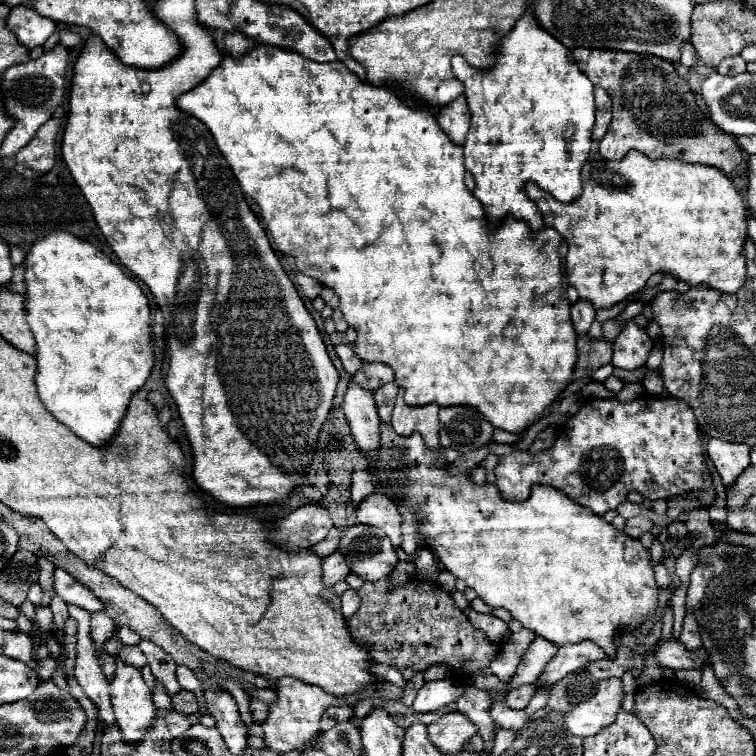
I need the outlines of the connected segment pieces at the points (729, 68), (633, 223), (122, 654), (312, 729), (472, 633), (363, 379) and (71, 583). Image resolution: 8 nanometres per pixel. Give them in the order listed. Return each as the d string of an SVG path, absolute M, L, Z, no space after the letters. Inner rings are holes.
M740 55L728 57L728 59L724 59L724 61L718 65L716 71L718 71L720 75L736 75L736 73L744 73L744 71L746 71L746 61L744 61Z
M640 151L620 161L588 161L582 169L584 193L570 205L558 203L534 183L526 185L528 197L544 217L544 225L556 229L568 243L568 281L578 289L580 299L590 299L594 309L608 309L642 289L654 273L672 275L690 287L704 285L720 293L736 293L746 281L744 243L748 239L748 209L730 177L722 171L684 163L680 159L652 161Z
M138 645L124 646L120 650L118 656L126 663L129 663L139 669L147 664L147 659Z
M294 677L280 679L278 687L276 687L276 695L278 695L278 703L270 705L270 715L262 723L268 747L272 751L276 751L278 755L286 755L290 751L304 753L304 751L314 749L318 737L322 735L320 717L322 717L324 709L330 707L330 705L336 705L338 699L332 697L332 695L328 695L328 693L324 693L316 685L308 685L308 683L298 681Z
M384 579L376 583L364 583L358 593L362 603L360 609L350 617L348 627L354 639L366 645L378 663L396 667L398 671L404 671L408 667L414 671L424 671L432 665L442 663L452 671L462 669L462 675L470 675L478 669L486 669L498 655L496 643L490 643L490 639L482 631L474 629L468 617L456 607L450 593L442 591L440 585L432 581L428 581L428 585L418 583L418 589L408 583L390 591L388 579ZM378 615L382 617L382 621L378 621Z
M364 363L364 367L356 375L352 375L352 381L358 383L362 389L376 391L378 387L394 381L394 373L386 365L380 365L380 363Z
M56 569L54 571L54 591L72 605L78 605L82 609L86 609L88 613L96 613L104 609L104 603L100 599L96 599L94 593L90 593L88 587L84 587L80 581L76 581L70 573Z

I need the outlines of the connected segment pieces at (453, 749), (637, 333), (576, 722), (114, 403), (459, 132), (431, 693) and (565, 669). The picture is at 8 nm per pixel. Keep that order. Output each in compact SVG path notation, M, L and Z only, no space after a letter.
M446 713L432 725L428 725L430 741L446 755L456 755L468 739L478 733L478 727L462 713Z
M628 323L614 341L612 365L626 371L636 371L646 365L650 353L652 353L652 341L646 335L646 331L634 323Z
M608 679L598 685L598 693L594 697L576 705L572 713L564 717L560 717L558 713L552 713L552 717L564 723L564 727L572 735L578 735L578 737L596 735L604 727L612 725L612 721L616 721L622 699L624 699L622 679Z
M50 233L38 239L26 257L26 321L38 345L36 385L46 409L78 437L94 447L110 445L120 429L130 399L144 387L154 369L150 345L150 305L140 285L124 275L94 245L70 233Z
M460 95L450 105L444 105L444 109L438 111L436 119L438 119L438 125L444 129L444 133L448 133L452 143L464 145L464 137L466 137L468 125L470 125L468 105L464 101L464 95Z
M442 679L442 681L428 681L424 683L424 687L418 691L416 699L414 699L414 711L416 713L428 713L428 711L436 711L442 709L454 701L458 701L458 697L464 693L462 685L456 685L450 679Z
M580 643L580 645L564 645L558 649L558 653L548 661L542 675L536 679L534 687L536 691L544 687L556 685L560 679L564 679L568 673L574 673L576 669L582 669L584 665L604 659L602 649L596 649L592 643Z

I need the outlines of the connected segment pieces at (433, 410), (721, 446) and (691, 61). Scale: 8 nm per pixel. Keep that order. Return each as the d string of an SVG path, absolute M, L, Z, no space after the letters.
M400 391L392 413L392 429L404 437L412 433L420 433L428 449L440 449L438 409L440 409L438 405L424 405L420 409L412 409L404 405L402 391Z
M710 439L708 457L714 463L726 487L732 485L738 479L738 475L750 465L750 451L750 445L736 445L720 439Z
M690 43L682 45L682 59L680 59L680 63L686 65L686 67L694 67L696 65L696 51L694 51L694 47Z

